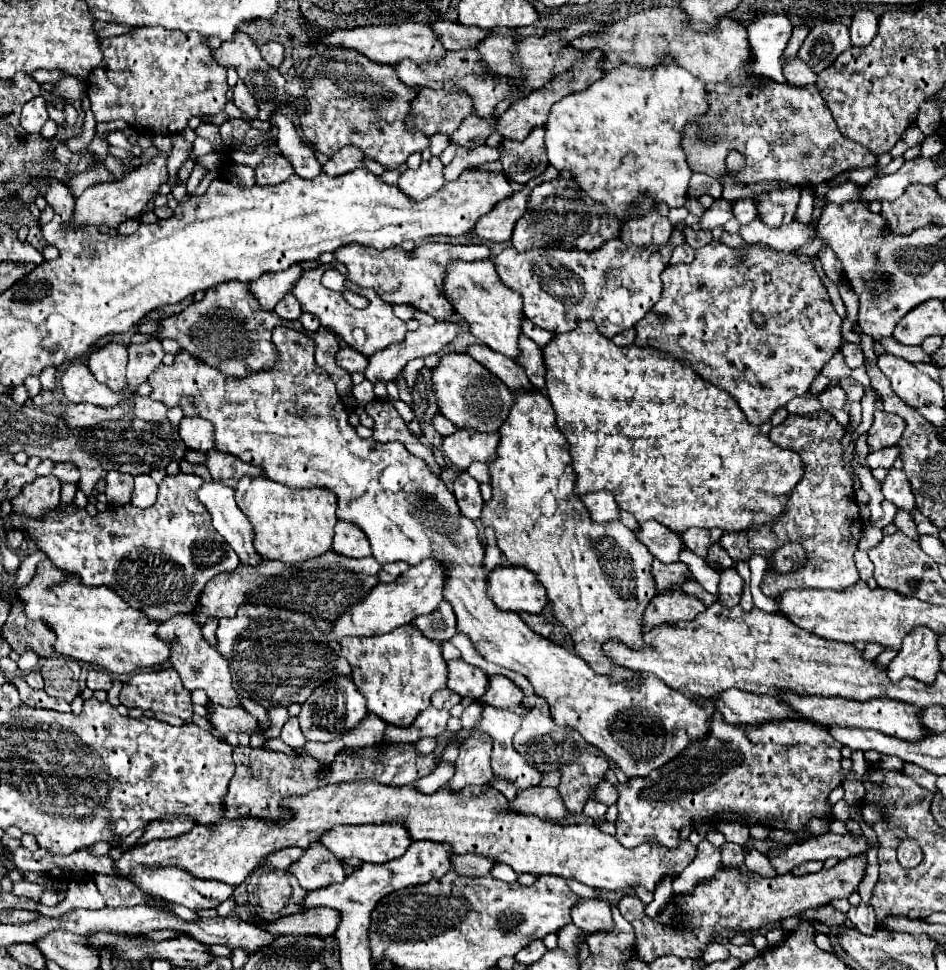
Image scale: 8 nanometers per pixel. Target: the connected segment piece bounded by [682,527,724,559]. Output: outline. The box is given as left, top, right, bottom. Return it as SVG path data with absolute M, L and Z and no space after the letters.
M694 527L694 529L684 531L682 533L682 539L684 539L686 547L692 553L696 553L698 557L704 559L708 555L708 547L712 545L712 541L716 543L722 535L724 535L722 529L698 529L698 527Z

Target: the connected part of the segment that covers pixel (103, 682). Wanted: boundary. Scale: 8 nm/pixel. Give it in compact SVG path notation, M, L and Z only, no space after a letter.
M90 669L90 673L88 673L88 683L86 683L86 685L88 685L92 691L96 691L96 689L108 691L108 689L112 687L112 679L110 679L110 675L104 673L104 671Z

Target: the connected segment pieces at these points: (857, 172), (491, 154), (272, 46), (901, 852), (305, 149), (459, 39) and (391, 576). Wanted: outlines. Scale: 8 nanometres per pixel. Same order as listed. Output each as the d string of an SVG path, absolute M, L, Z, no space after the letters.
M873 167L853 168L849 174L850 180L858 184L866 184L877 175L876 169Z
M480 145L480 147L476 147L476 149L458 147L452 163L446 165L446 169L444 169L444 177L446 177L446 181L452 181L452 179L456 179L466 167L478 167L478 165L496 161L498 157L500 157L500 153L498 153L496 149L492 149L492 147L486 147L486 145Z
M274 41L264 43L260 47L260 51L262 51L262 57L264 57L264 61L268 65L272 65L272 67L280 67L282 65L282 61L284 61L284 47L280 43L274 43Z
M906 839L898 845L898 862L902 867L910 869L910 867L916 867L920 861L922 861L922 849L916 841Z
M272 115L270 121L278 127L278 141L276 147L282 151L282 155L292 163L296 169L296 175L300 177L316 177L322 171L322 165L316 161L312 149L300 141L296 127L292 121L284 115Z
M432 21L428 25L434 29L434 33L438 33L438 41L442 41L444 49L448 49L448 51L476 47L478 41L482 41L484 37L490 35L490 31L486 31L486 29L466 27L466 25L452 23L452 21Z
M396 561L396 563L388 563L388 565L384 565L382 569L380 569L380 581L384 581L384 583L392 583L392 581L396 581L402 573L406 573L408 571L408 567L410 565L406 565L404 561Z

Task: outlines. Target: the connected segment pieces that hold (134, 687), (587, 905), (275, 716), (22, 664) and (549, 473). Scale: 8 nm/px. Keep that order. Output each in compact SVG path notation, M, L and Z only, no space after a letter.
M172 669L132 675L120 691L122 705L140 707L144 711L152 709L156 713L168 713L183 721L191 721L194 714L191 692L182 687L178 675L170 673Z
M578 899L578 905L574 905L572 921L576 927L580 927L586 933L612 929L612 915L606 901L600 899Z
M272 707L272 709L270 709L272 727L266 731L266 737L278 737L282 725L286 723L286 719L288 719L288 711L286 711L284 707Z
M28 649L28 651L24 651L22 655L20 655L20 659L18 659L18 669L20 671L32 671L32 669L36 669L36 665L40 663L40 655L38 653L34 653L32 649Z
M534 389L534 393L514 393L514 409L506 425L502 425L498 455L488 463L488 475L492 485L492 499L484 503L480 521L492 527L496 533L496 543L512 565L522 565L530 569L536 579L544 585L548 599L552 601L554 617L570 631L574 639L576 653L596 671L606 673L612 681L628 681L634 677L632 669L610 663L600 651L606 639L620 639L628 647L642 647L642 613L656 593L654 577L650 573L652 553L638 541L638 537L624 527L620 521L592 525L582 501L574 497L574 471L568 453L568 441L556 427L554 409L546 393Z

